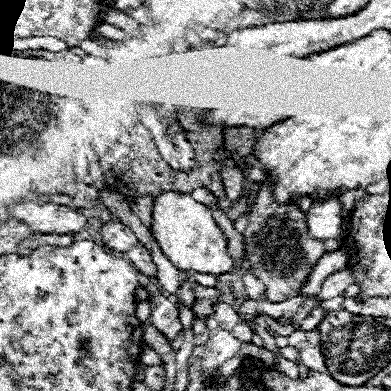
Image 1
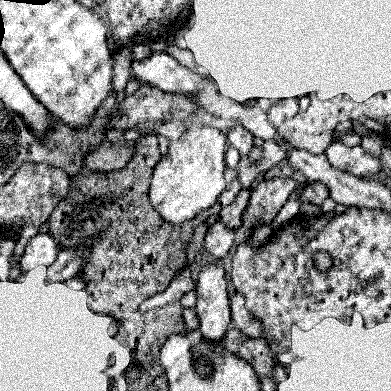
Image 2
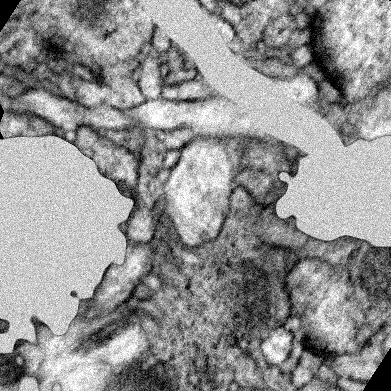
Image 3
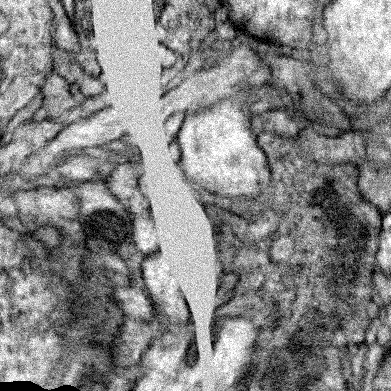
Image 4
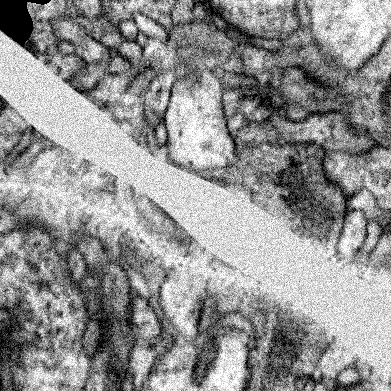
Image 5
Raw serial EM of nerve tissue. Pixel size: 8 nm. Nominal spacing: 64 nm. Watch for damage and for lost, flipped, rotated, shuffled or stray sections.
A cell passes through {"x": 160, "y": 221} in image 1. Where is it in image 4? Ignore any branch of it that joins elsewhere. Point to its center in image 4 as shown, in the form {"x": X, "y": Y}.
{"x": 223, "y": 160}

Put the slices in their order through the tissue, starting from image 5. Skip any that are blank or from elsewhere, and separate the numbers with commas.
5, 4, 3, 2, 1

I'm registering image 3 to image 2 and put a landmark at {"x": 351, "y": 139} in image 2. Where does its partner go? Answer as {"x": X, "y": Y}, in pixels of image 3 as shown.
{"x": 85, "y": 73}

